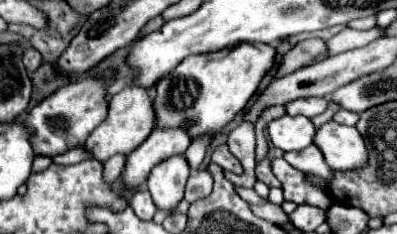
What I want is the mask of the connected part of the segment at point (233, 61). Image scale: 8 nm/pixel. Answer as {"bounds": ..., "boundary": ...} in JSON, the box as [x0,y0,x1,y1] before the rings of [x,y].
{"bounds":[154,43,276,139],"boundary":[[[240,43],[238,47],[226,47],[212,55],[192,55],[186,57],[170,77],[158,81],[156,85],[156,99],[154,99],[154,113],[156,113],[156,127],[186,127],[190,139],[200,137],[214,137],[220,133],[248,103],[248,99],[256,93],[262,77],[274,65],[276,51],[270,45],[252,45]]]}

